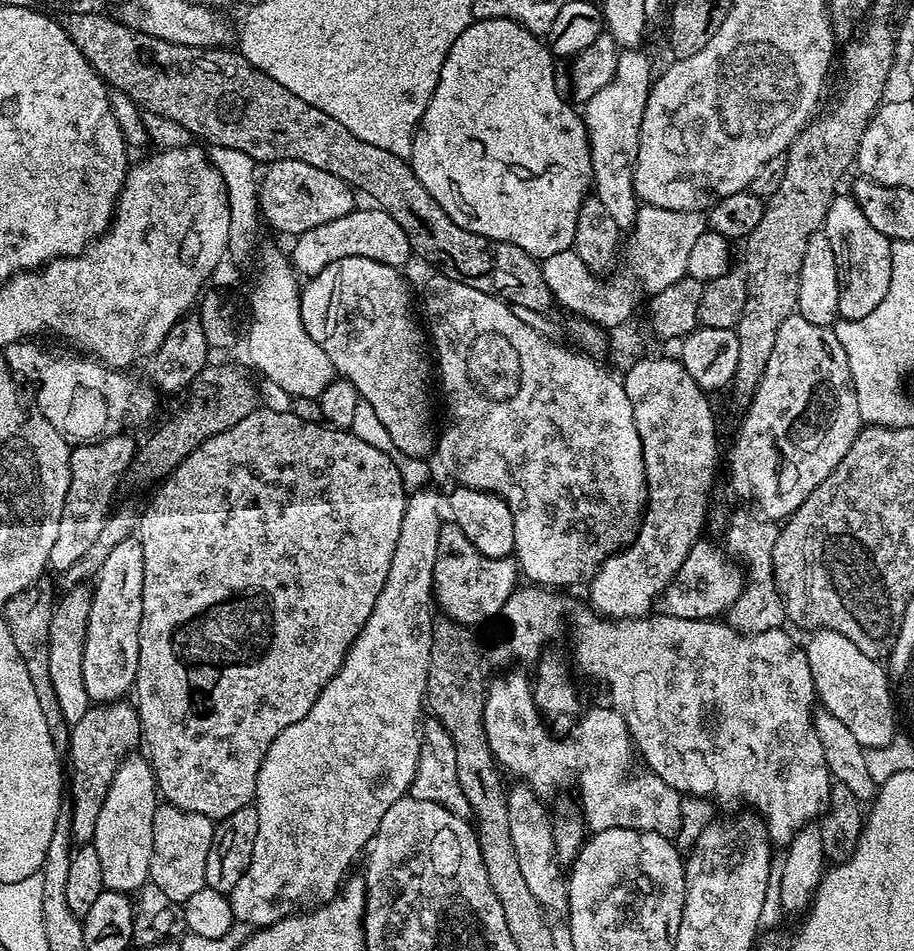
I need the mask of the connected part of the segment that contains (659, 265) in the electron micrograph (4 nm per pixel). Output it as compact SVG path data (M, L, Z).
M641 206L636 211L636 221L626 236L626 252L628 248L628 268L632 276L648 291L655 294L671 284L680 284L687 277L687 263L690 250L694 242L702 237L706 230L706 216L704 212L687 212L686 210L666 210L658 206Z

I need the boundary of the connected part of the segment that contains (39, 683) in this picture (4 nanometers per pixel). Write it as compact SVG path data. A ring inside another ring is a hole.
M41 578L22 594L10 598L2 610L2 619L8 623L10 638L14 638L14 646L26 666L26 674L30 674L30 682L38 697L38 707L46 718L50 738L57 752L64 754L68 751L70 725L62 714L62 706L58 706L58 694L54 694L54 686L50 682L50 618L54 611L54 596L52 600L52 588L46 581Z

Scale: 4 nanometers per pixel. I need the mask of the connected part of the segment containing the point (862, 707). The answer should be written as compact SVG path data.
M829 628L813 631L809 636L812 637L806 643L806 651L823 711L834 714L866 750L889 747L896 732L896 712L892 709L892 688L885 665L871 660L850 638Z

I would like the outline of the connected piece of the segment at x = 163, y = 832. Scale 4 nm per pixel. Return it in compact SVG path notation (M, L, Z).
M167 802L161 803L153 816L153 856L150 858L148 880L183 906L206 886L206 858L210 858L215 833L216 824L210 818Z

